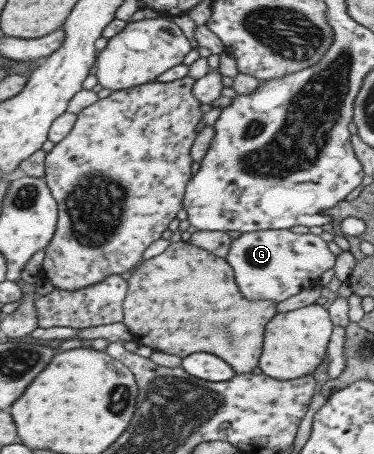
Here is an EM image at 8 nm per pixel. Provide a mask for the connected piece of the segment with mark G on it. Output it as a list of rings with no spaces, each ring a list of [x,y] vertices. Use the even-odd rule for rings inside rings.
[[[266,229],[242,233],[231,240],[224,260],[233,271],[239,293],[247,301],[267,300],[275,303],[301,290],[316,287],[323,272],[334,266],[333,253],[318,235],[295,234],[289,230]]]

